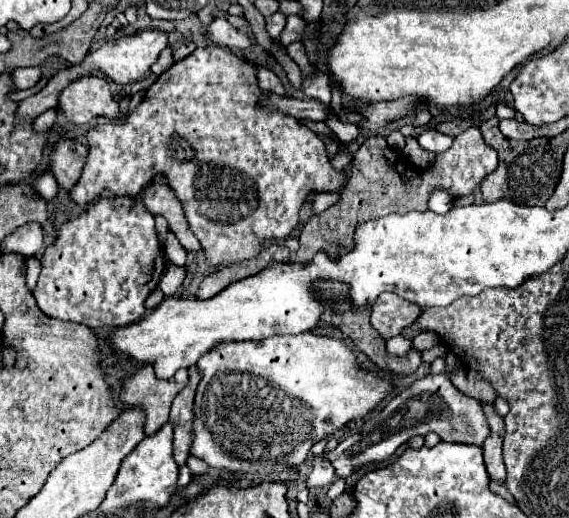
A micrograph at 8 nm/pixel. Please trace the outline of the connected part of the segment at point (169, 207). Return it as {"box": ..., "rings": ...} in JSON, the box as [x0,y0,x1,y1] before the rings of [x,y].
{"box":[143,183,201,251],"rings":[[[149,183],[143,189],[143,201],[153,215],[163,215],[169,221],[169,229],[177,235],[177,239],[187,251],[201,249],[199,241],[189,229],[189,223],[183,213],[183,205],[179,203],[179,199],[175,199],[175,193],[167,183]]]}

